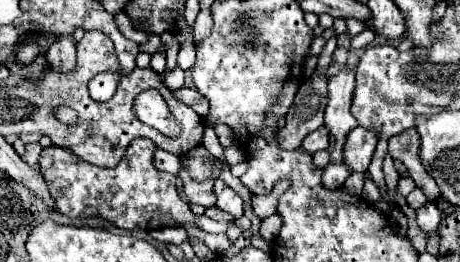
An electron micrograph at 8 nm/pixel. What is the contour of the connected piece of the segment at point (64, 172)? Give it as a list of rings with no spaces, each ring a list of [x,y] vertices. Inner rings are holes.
[[[138,137],[128,145],[122,161],[114,169],[102,169],[82,161],[68,149],[52,145],[42,149],[40,171],[48,181],[60,213],[70,219],[102,217],[128,231],[154,231],[160,227],[180,227],[184,223],[196,225],[188,203],[178,197],[176,177],[154,167],[154,151],[156,145],[150,139]]]

